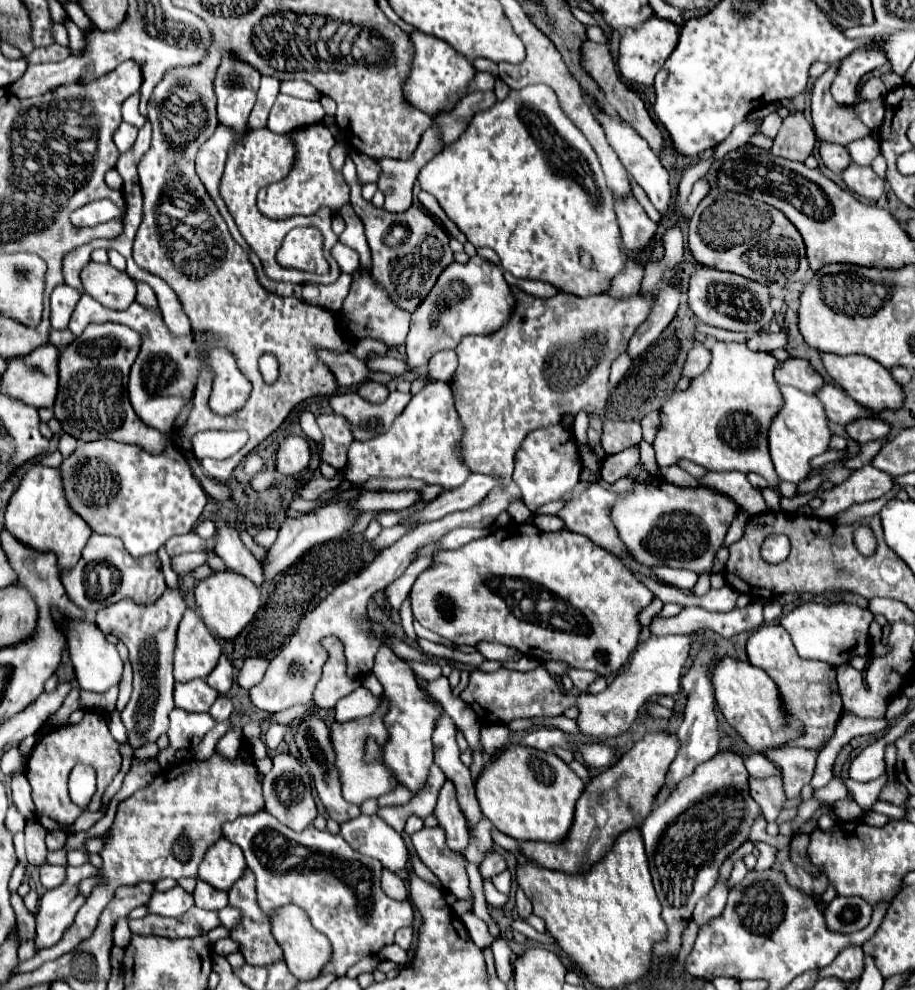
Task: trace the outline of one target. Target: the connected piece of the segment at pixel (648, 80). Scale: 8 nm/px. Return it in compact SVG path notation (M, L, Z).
M651 17L649 21L645 21L641 27L635 29L627 29L623 39L621 39L621 47L619 47L619 71L621 75L631 81L631 83L641 83L641 85L653 85L653 77L657 75L657 71L663 67L663 63L667 61L667 57L673 53L673 49L677 47L677 39L679 39L679 25L673 25L671 21L659 19L659 17Z

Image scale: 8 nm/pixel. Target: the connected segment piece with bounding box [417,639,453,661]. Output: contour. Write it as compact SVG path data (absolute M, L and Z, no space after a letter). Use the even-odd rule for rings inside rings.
M417 639L417 645L419 645L419 649L423 651L423 653L427 653L427 655L433 655L433 657L441 657L441 659L451 659L451 655L453 655L453 649L447 649L447 647L443 647L443 645L437 645L437 643L431 643L431 641L427 641L427 639Z

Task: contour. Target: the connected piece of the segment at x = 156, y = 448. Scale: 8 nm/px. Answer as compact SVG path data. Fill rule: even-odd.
M95 323L89 325L65 351L61 351L55 419L61 423L65 433L79 441L113 439L133 443L145 447L149 453L163 453L165 447L169 447L171 437L157 429L143 427L127 397L129 369L139 355L141 343L143 335L125 325Z

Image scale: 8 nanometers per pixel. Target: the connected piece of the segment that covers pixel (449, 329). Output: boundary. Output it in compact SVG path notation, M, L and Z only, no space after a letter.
M471 257L465 265L453 261L439 275L429 299L425 299L411 317L411 329L407 335L409 367L413 369L429 363L429 359L443 349L455 349L463 335L487 335L489 331L495 331L505 319L509 319L511 307L513 295L497 265L481 257Z

